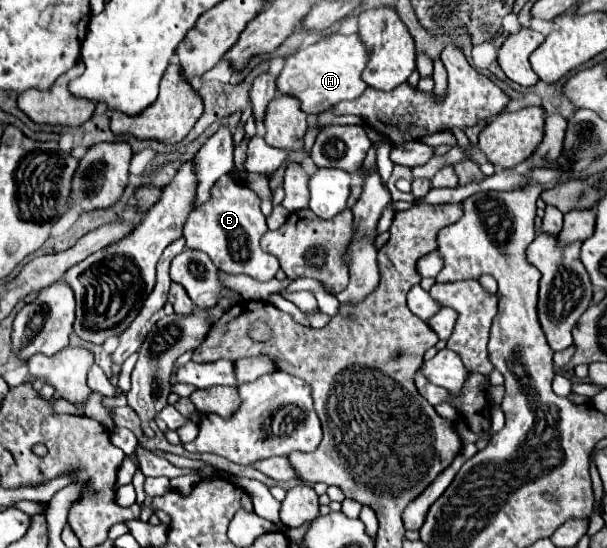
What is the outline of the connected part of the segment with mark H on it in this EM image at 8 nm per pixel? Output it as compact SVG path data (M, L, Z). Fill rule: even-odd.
M332 34L326 40L298 50L294 56L286 58L286 64L276 80L276 90L280 94L288 94L300 100L300 108L306 114L322 114L330 108L334 108L342 100L354 100L358 98L368 86L360 78L364 66L366 66L368 54L364 50L364 44L360 42L358 34L342 36Z

